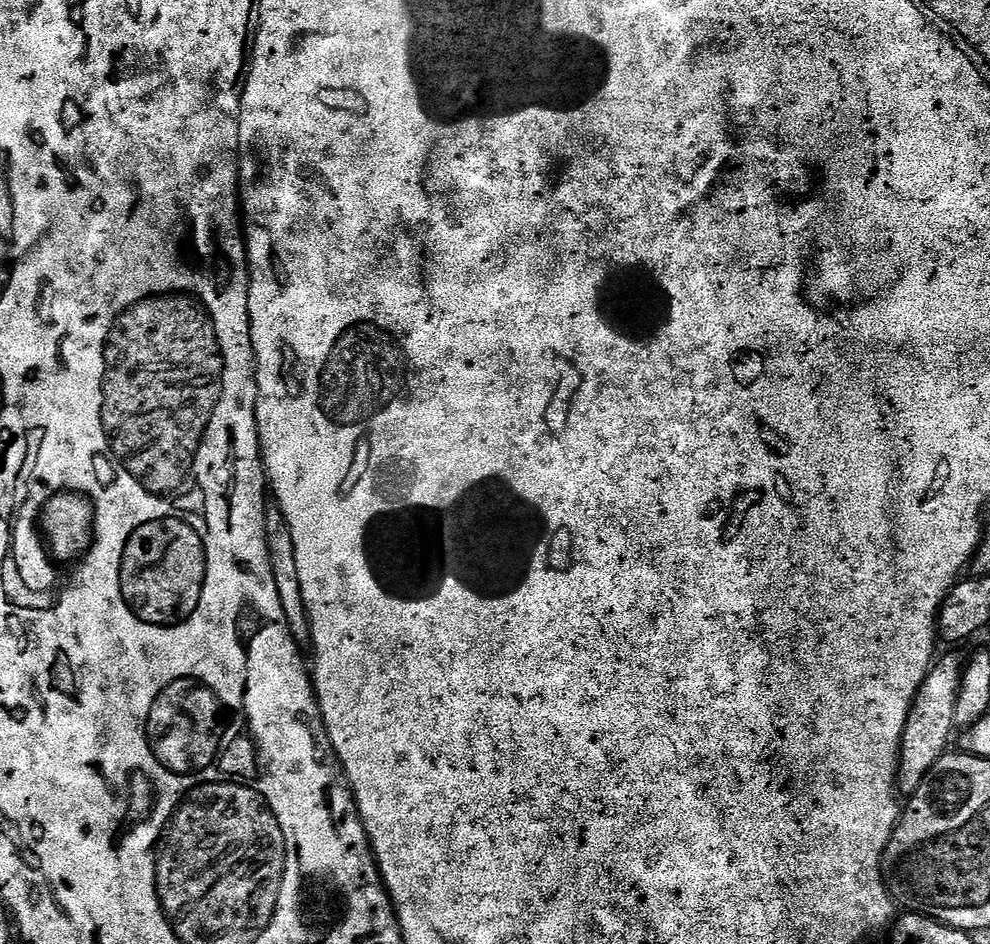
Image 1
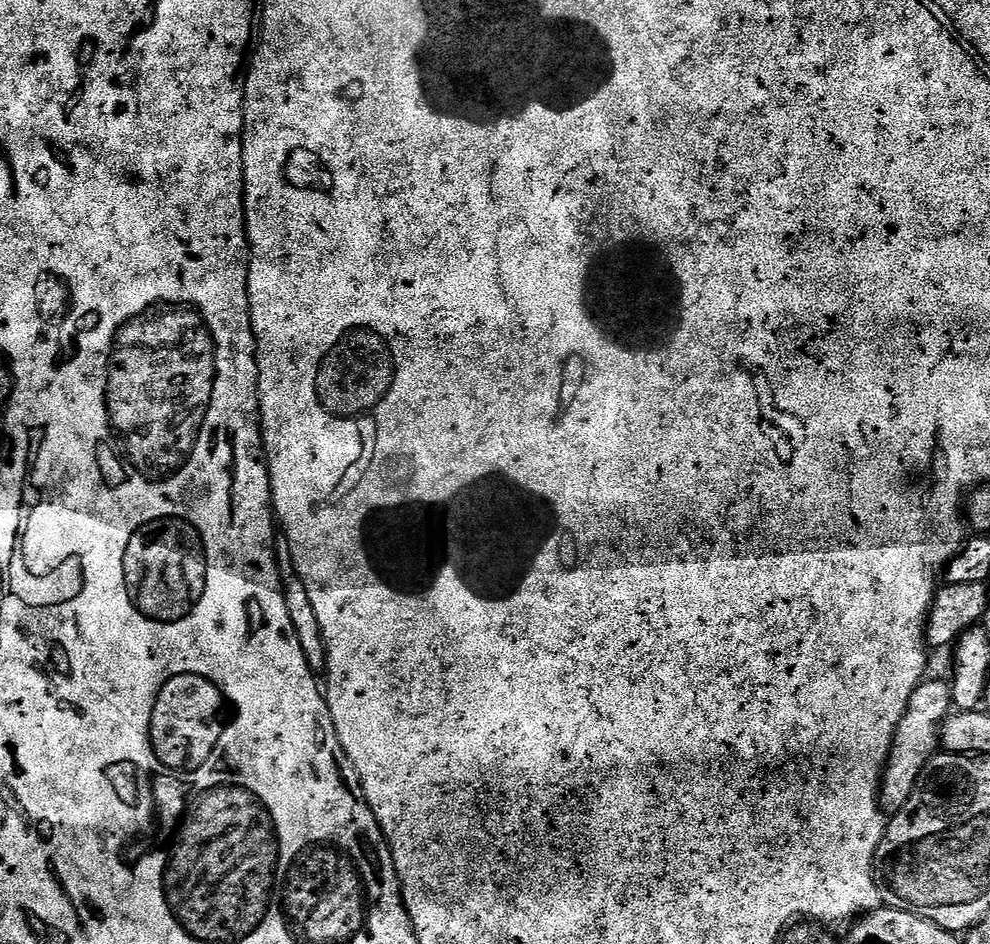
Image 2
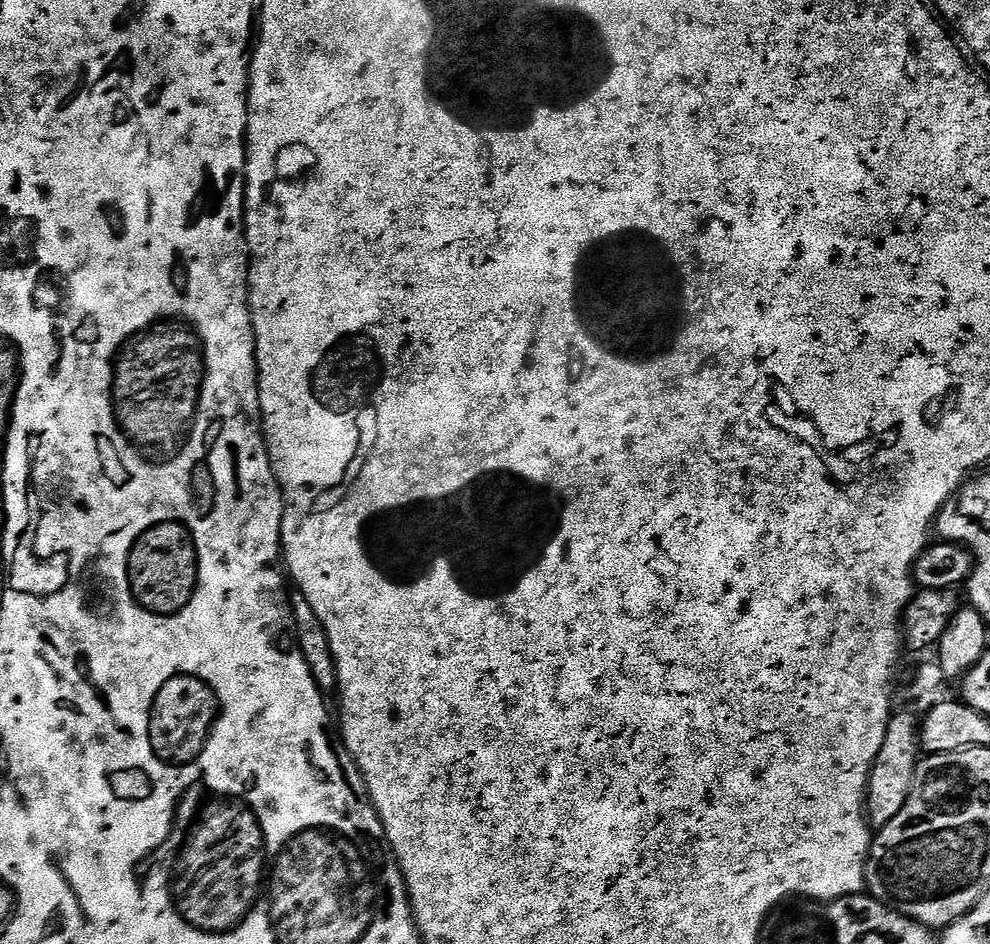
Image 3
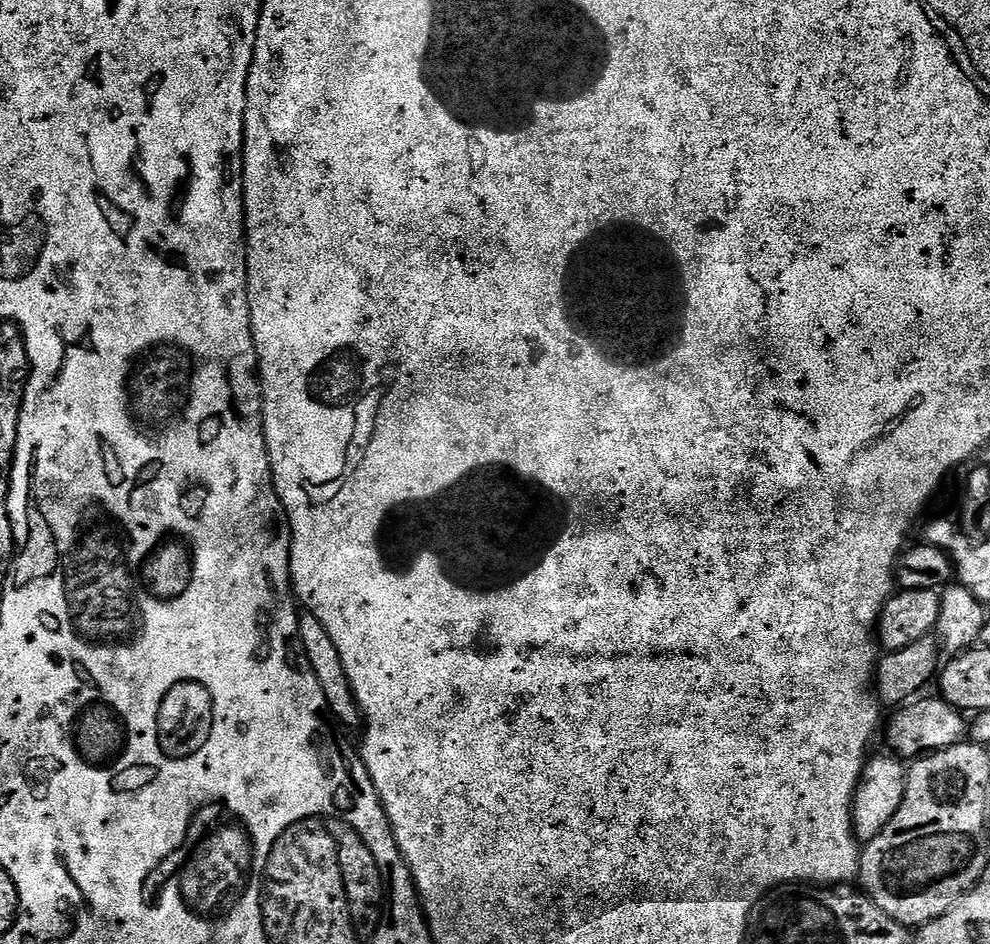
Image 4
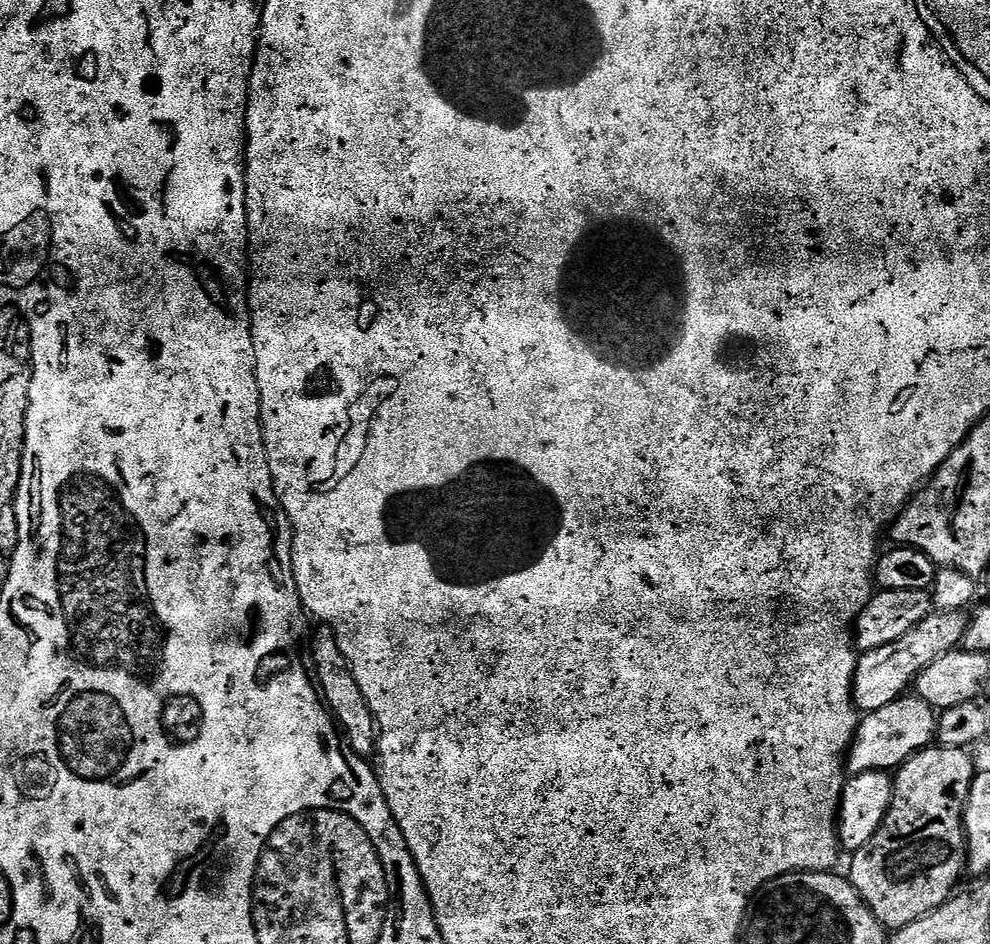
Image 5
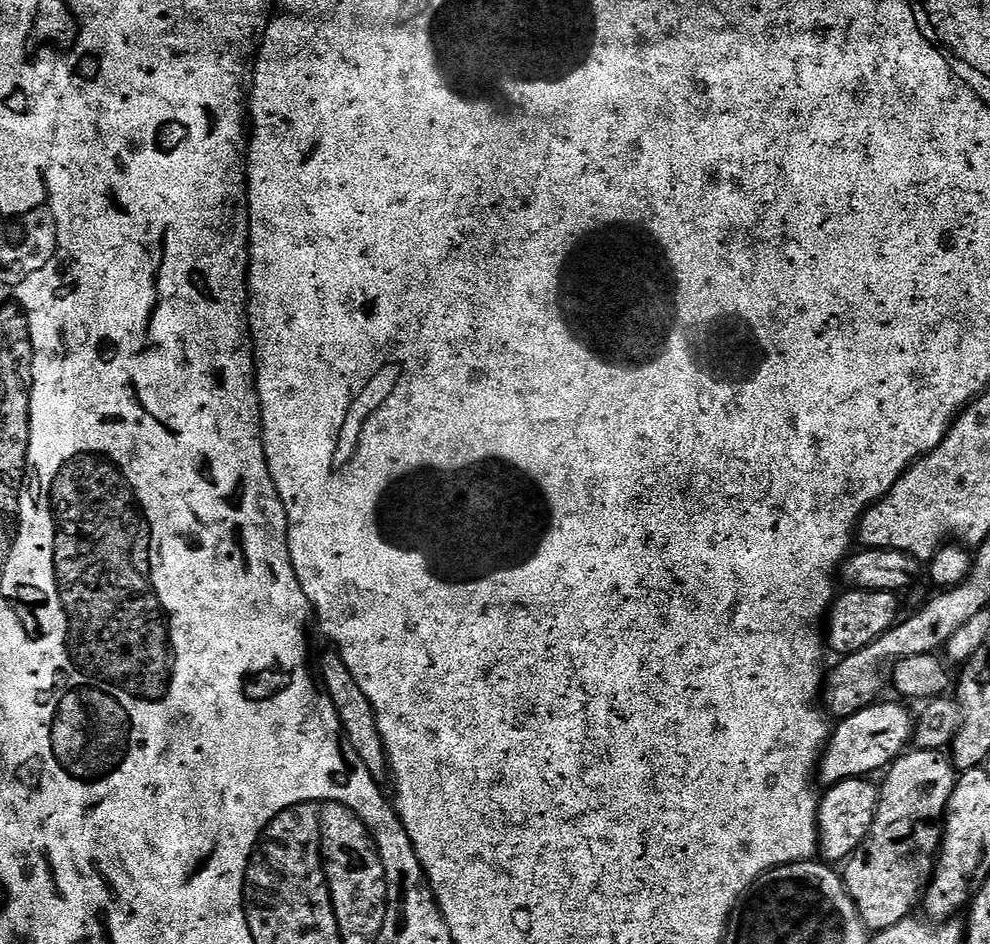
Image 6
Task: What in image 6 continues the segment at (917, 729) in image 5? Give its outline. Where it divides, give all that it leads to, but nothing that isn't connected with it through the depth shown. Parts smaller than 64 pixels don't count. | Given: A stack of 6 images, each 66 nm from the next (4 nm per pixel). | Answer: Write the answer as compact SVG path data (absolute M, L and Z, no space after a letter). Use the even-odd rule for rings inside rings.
M877 702L843 717L831 729L828 743L818 761L818 780L831 786L843 780L868 778L871 772L883 773L909 747L913 739L914 716L900 704Z

